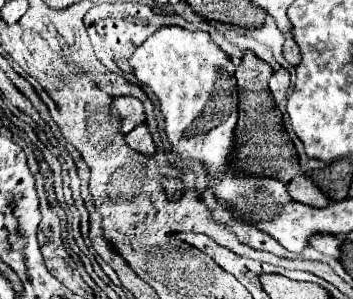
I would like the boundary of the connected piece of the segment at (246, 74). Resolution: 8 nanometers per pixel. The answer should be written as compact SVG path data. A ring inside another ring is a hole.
M247 50L241 64L237 66L235 78L239 88L239 122L237 122L237 152L233 158L233 164L237 170L251 172L255 176L271 176L281 182L285 182L289 194L293 200L301 204L309 204L315 208L325 208L331 204L331 200L313 184L313 180L307 180L303 170L297 162L297 152L293 148L293 142L287 132L283 132L283 116L275 108L275 102L281 102L289 88L289 72L285 68L273 72L271 66L257 58L255 52ZM269 80L269 88L267 88ZM271 90L271 94L269 94Z

